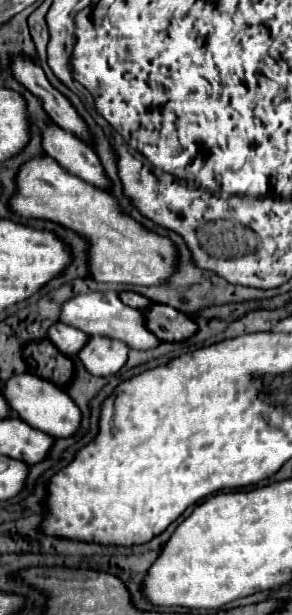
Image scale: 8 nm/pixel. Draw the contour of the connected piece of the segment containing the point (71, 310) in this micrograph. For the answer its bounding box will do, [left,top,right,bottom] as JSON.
[60,291,160,349]

